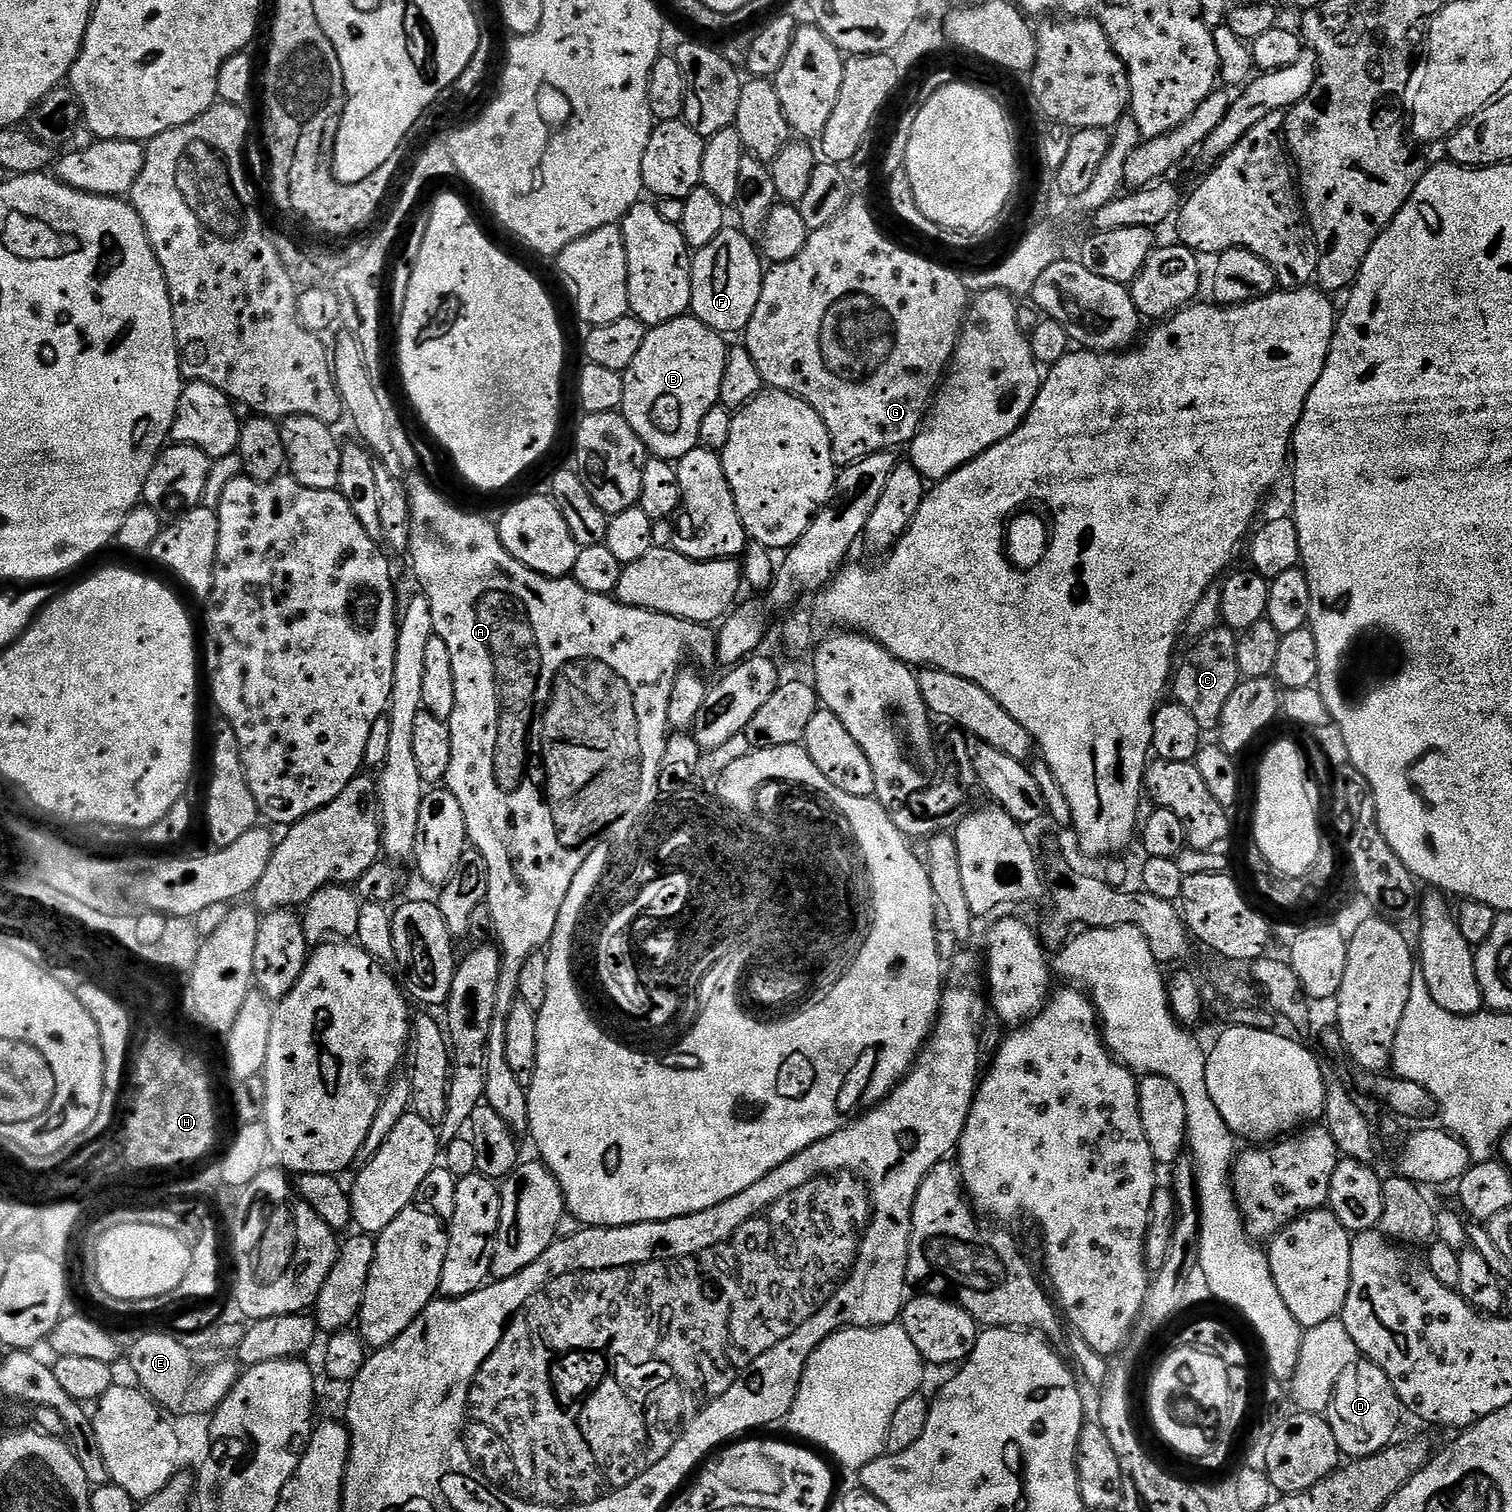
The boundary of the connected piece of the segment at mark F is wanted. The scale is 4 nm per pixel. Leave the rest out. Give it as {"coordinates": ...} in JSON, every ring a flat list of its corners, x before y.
{"coordinates":[[725,226,710,246,693,255,691,315,715,332,743,333,754,314,754,306,758,306,765,271,757,245,739,227]]}

